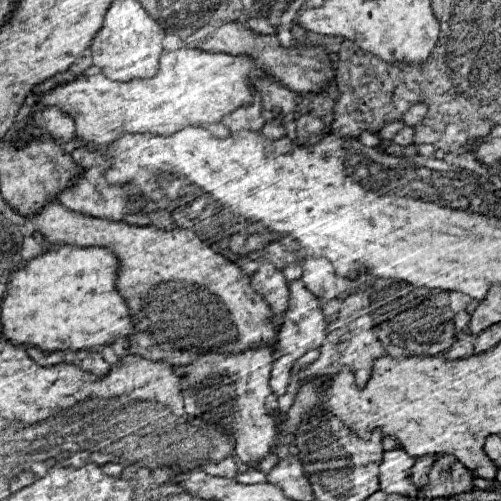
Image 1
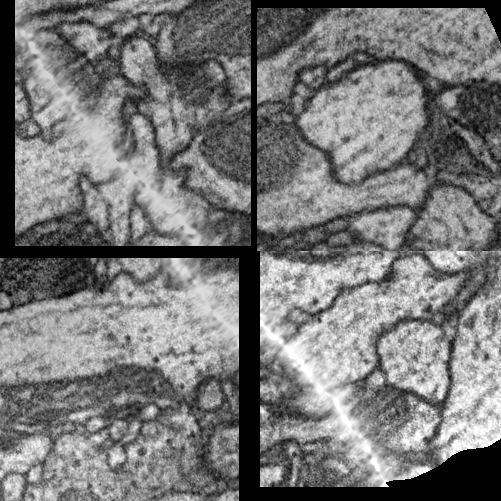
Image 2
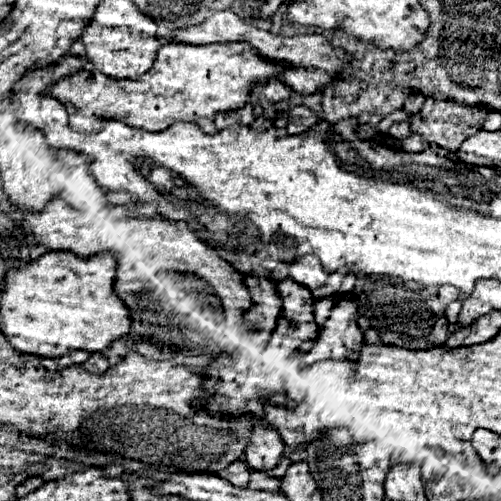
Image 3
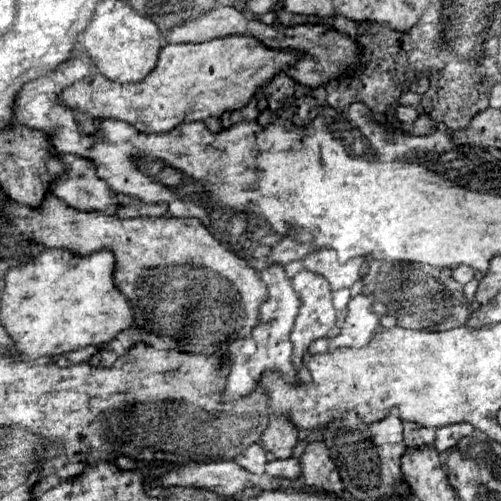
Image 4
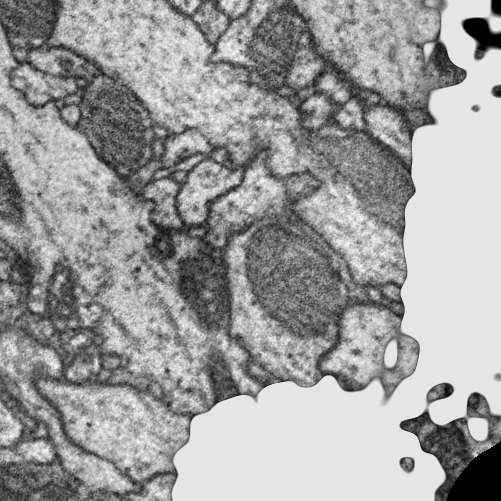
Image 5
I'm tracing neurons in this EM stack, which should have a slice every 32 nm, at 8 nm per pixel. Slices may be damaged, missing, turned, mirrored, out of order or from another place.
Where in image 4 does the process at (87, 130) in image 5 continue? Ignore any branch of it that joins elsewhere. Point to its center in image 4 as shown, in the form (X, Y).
(423, 299)

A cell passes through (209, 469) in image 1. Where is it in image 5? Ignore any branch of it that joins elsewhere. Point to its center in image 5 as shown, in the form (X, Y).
(350, 116)

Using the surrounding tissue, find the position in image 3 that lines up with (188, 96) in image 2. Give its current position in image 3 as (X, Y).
(232, 393)

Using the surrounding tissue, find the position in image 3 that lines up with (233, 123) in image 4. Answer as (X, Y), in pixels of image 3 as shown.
(226, 127)

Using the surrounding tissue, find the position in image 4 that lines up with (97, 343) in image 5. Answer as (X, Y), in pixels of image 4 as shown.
(287, 122)

